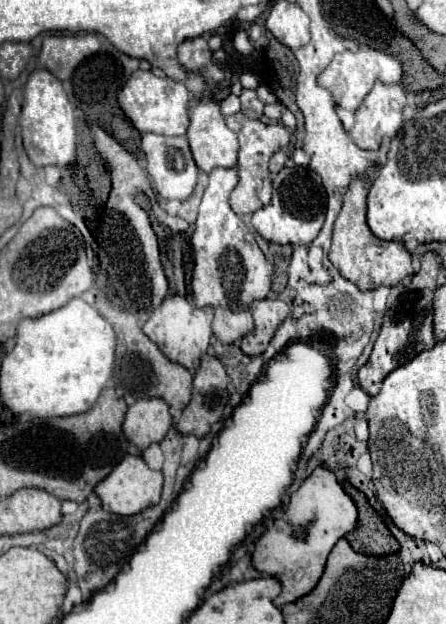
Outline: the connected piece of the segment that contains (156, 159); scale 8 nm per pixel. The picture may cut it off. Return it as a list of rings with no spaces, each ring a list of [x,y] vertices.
[[[145,133],[141,141],[141,149],[145,151],[145,157],[147,157],[147,173],[151,175],[163,199],[185,201],[193,195],[199,181],[199,167],[193,161],[193,155],[185,137],[163,137],[155,133]]]

